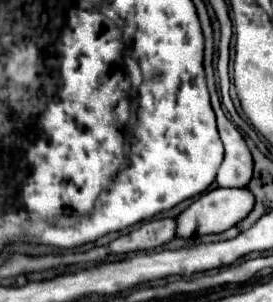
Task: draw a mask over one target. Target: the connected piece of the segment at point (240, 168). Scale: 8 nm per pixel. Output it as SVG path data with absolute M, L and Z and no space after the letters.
M207 44L205 48L205 72L207 72L207 86L211 92L211 106L217 114L217 128L219 136L225 146L225 160L219 166L217 172L217 184L223 188L243 188L249 184L253 176L253 158L251 152L241 136L241 132L229 122L221 110L221 102L215 90L215 80L213 80L213 68L211 68L211 56L213 56L213 44Z

